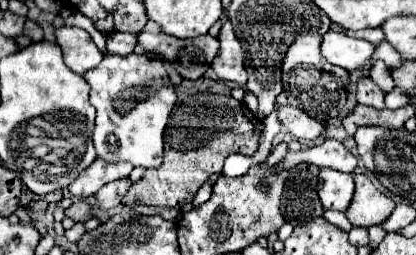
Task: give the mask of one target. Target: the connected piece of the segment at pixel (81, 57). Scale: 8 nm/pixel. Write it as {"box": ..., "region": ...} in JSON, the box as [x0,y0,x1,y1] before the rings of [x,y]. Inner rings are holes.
{"box":[56,26,104,74],"region":[[[62,26],[56,30],[56,42],[62,48],[66,66],[76,74],[84,74],[102,62],[104,52],[96,48],[90,34],[82,28]]]}

